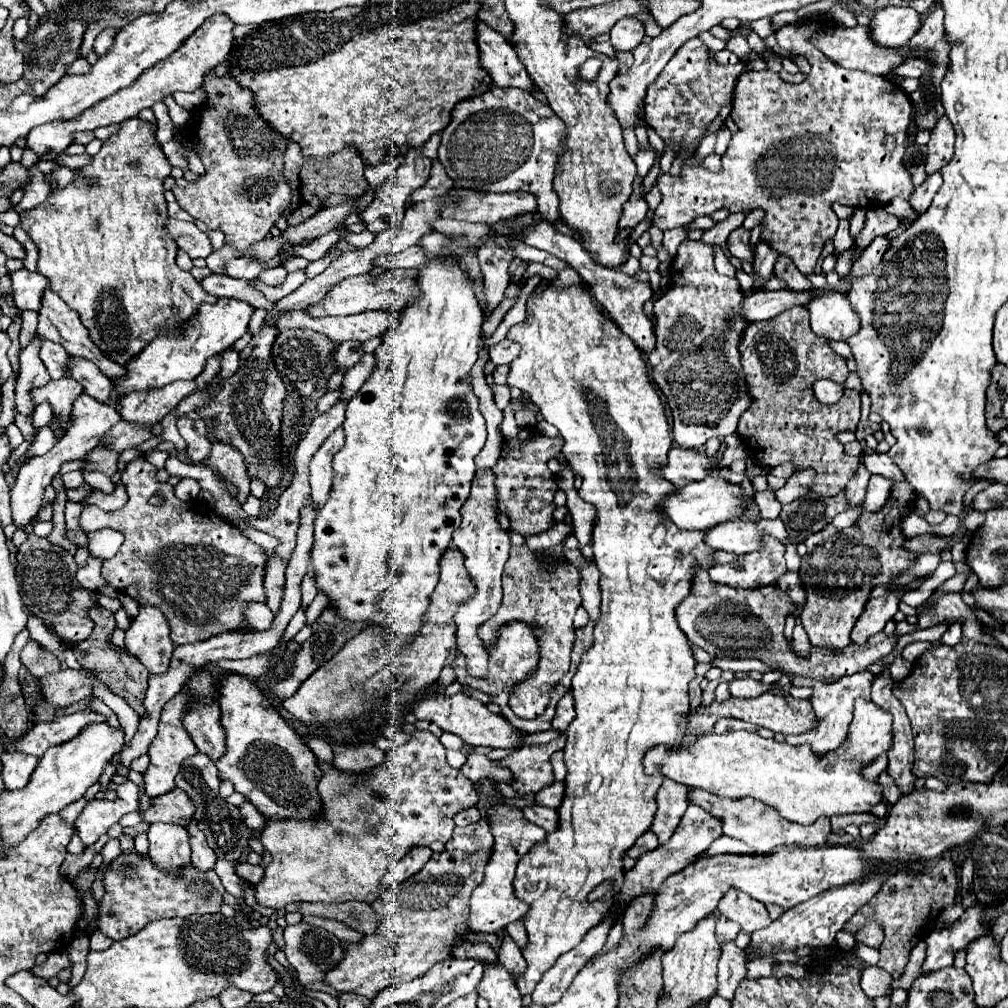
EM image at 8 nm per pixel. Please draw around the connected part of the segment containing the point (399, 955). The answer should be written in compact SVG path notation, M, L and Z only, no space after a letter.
M482 817L476 825L464 827L462 833L456 831L454 837L446 843L446 851L434 853L420 873L416 873L402 885L392 887L386 893L382 893L378 897L378 901L372 903L372 909L380 915L380 929L378 929L380 933L366 935L358 943L342 941L344 959L340 959L340 963L336 967L332 967L332 971L328 971L328 975L324 975L324 983L334 987L338 993L356 993L356 995L364 995L364 997L372 999L380 989L384 989L388 985L418 979L432 965L448 959L450 945L456 941L462 941L458 935L468 931L466 919L470 913L470 905L468 905L470 893L484 879L484 867L488 863L488 857L490 857L490 851L494 845L492 841L494 839L490 833L488 817Z

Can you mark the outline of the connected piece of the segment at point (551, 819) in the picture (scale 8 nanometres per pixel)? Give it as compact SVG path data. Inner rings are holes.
M530 805L530 807L524 807L524 817L540 827L544 827L548 833L550 831L556 831L558 827L558 813L556 809L550 809L550 807L544 807L544 805Z

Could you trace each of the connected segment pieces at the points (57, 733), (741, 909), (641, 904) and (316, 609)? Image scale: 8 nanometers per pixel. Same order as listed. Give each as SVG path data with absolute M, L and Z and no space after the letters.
M80 711L74 715L54 719L50 723L38 723L22 739L4 745L4 749L6 751L22 751L22 753L28 753L34 757L42 757L48 747L62 745L62 743L74 739L76 735L80 735L80 731L84 727L88 727L92 723L104 723L104 721L108 721L108 717L102 713Z
M728 891L728 895L724 895L718 903L718 911L730 921L736 921L746 933L754 933L772 923L764 903L744 895L742 891Z
M648 891L648 895L640 895L636 899L632 899L632 903L628 903L626 911L624 911L624 933L634 933L638 931L646 919L648 919L648 913L652 909L652 903L654 903L654 895L652 891Z
M316 595L316 599L310 603L310 607L308 607L308 611L306 611L306 615L308 615L308 625L312 625L318 617L320 617L320 613L322 613L322 609L328 605L328 599L324 599L324 595Z

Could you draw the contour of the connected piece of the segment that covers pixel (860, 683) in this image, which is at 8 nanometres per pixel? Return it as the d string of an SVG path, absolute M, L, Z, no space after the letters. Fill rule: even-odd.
M860 671L856 675L848 675L848 677L832 683L832 685L826 685L822 681L790 676L789 679L793 686L812 688L813 693L810 697L810 703L812 703L812 707L816 711L818 727L808 731L808 733L802 733L802 735L788 735L786 743L788 745L804 745L804 743L808 743L812 747L812 751L816 751L816 755L826 755L828 751L836 751L836 747L840 747L840 743L844 741L844 735L848 733L848 723L852 721L852 711L854 711L856 697L870 699L872 677L874 675L870 671Z

